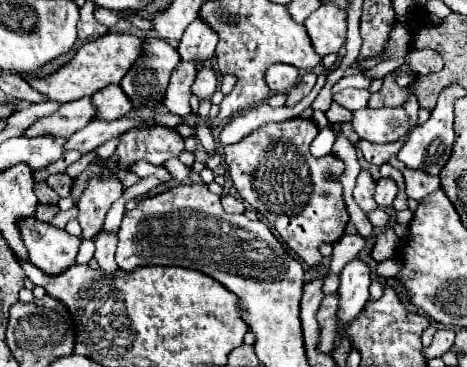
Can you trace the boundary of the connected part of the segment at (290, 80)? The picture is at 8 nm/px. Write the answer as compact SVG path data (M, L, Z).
M272 64L266 70L266 82L272 92L290 92L300 78L300 70L290 64Z

